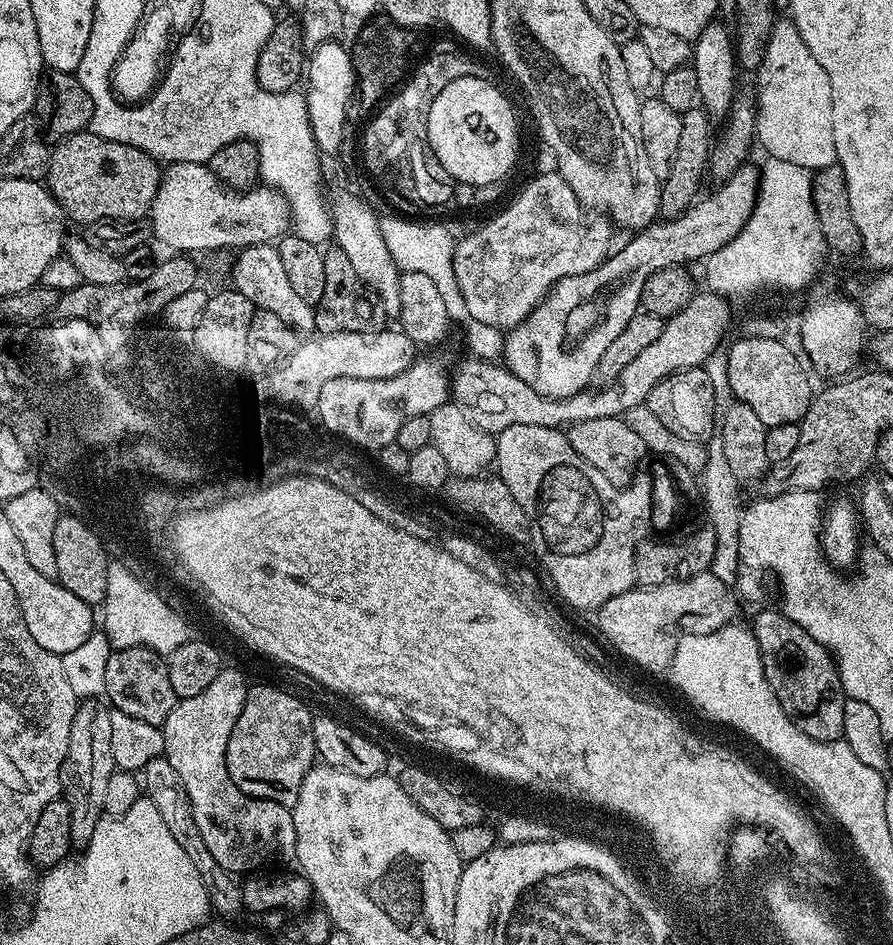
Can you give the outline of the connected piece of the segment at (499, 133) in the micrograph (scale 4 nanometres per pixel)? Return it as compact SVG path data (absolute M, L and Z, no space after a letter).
M454 78L454 82L434 98L434 106L430 106L428 146L455 183L498 182L504 180L516 164L516 151L520 148L516 112L496 87L495 83L482 78Z

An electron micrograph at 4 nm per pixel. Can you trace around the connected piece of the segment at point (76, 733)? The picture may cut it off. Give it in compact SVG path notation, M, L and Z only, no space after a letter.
M88 698L77 707L70 726L68 757L60 766L62 799L70 810L70 840L73 845L87 846L90 842L105 815L106 785L110 782L110 774L117 771L114 754L110 754L110 711L101 704Z

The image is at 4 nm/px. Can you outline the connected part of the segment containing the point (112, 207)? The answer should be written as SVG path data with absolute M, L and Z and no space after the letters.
M85 130L64 137L51 149L46 187L64 209L69 221L77 220L80 226L87 226L97 224L99 220L147 217L161 175L161 165L142 150Z

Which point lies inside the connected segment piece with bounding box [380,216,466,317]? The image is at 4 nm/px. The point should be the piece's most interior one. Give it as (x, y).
(428, 249)

